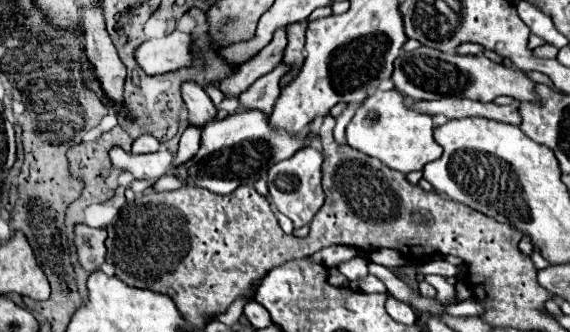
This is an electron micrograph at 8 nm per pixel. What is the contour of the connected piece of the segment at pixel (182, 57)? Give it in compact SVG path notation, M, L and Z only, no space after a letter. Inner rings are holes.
M176 29L166 37L148 39L134 51L134 59L150 75L190 65L190 35Z

